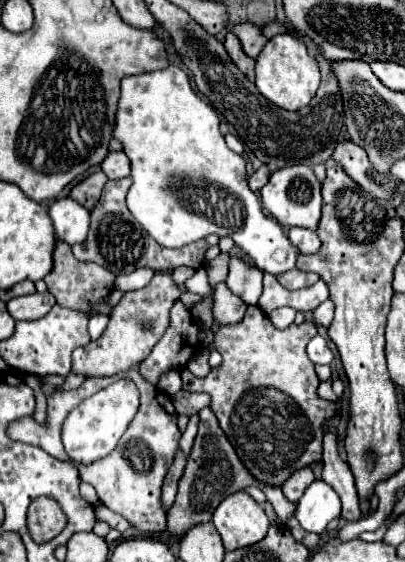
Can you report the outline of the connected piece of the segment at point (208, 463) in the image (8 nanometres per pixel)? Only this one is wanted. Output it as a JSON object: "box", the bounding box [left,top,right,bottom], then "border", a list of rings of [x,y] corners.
{"box":[167,418,295,538],"border":[[[199,418],[199,432],[193,444],[193,450],[187,458],[187,468],[179,480],[179,490],[177,490],[177,498],[173,508],[167,512],[167,532],[175,538],[181,538],[189,528],[209,522],[215,508],[219,506],[219,500],[227,498],[229,494],[243,490],[245,486],[255,484],[261,486],[261,490],[267,494],[267,500],[273,504],[277,516],[281,518],[281,522],[287,522],[289,518],[295,516],[295,504],[289,502],[281,488],[267,488],[265,484],[255,482],[255,478],[243,468],[241,460],[235,456],[235,450],[231,448],[227,436],[221,432],[221,426],[215,418]]]}

